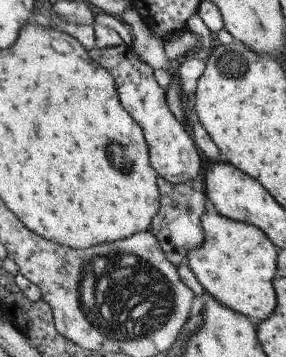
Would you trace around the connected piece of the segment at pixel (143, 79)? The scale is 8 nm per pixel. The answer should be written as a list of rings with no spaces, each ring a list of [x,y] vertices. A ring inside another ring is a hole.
[[[125,43],[111,48],[94,47],[89,54],[115,79],[121,104],[143,129],[150,161],[158,175],[173,184],[190,183],[197,178],[202,167],[202,157],[188,128],[171,112],[167,90],[154,80],[153,67],[143,62],[134,53],[132,46]]]

